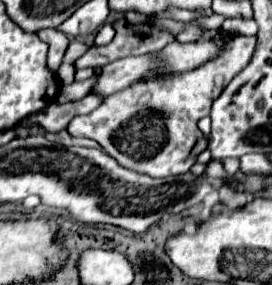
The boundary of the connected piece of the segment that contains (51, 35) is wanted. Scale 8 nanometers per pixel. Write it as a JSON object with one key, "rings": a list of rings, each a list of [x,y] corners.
{"rings":[[[56,28],[38,30],[38,36],[50,44],[48,52],[48,66],[55,72],[62,62],[69,40],[65,35]]]}

